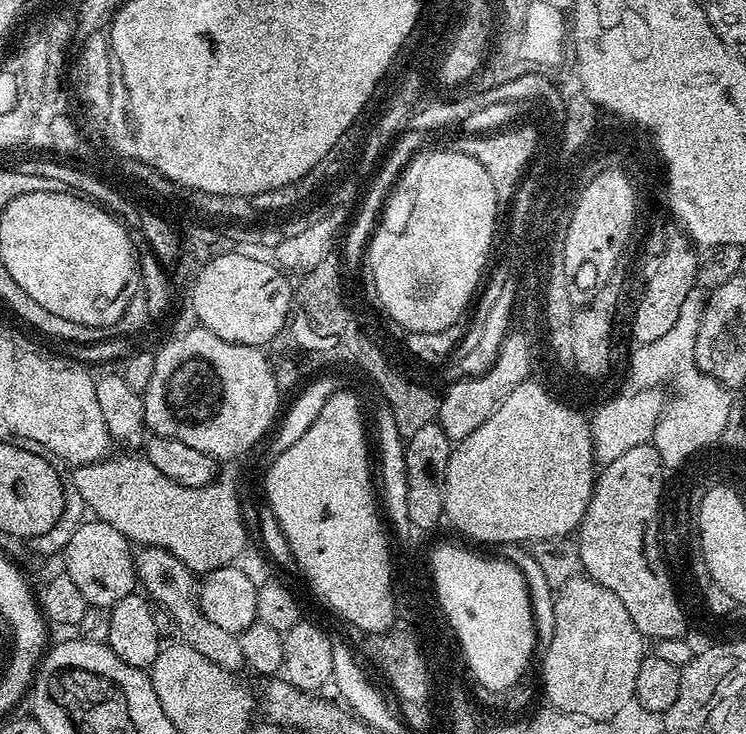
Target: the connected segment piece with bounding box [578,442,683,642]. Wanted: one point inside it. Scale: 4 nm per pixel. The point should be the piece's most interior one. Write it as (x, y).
(617, 544)

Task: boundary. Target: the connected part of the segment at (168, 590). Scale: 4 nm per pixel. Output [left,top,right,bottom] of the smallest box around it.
[135,548,245,674]

